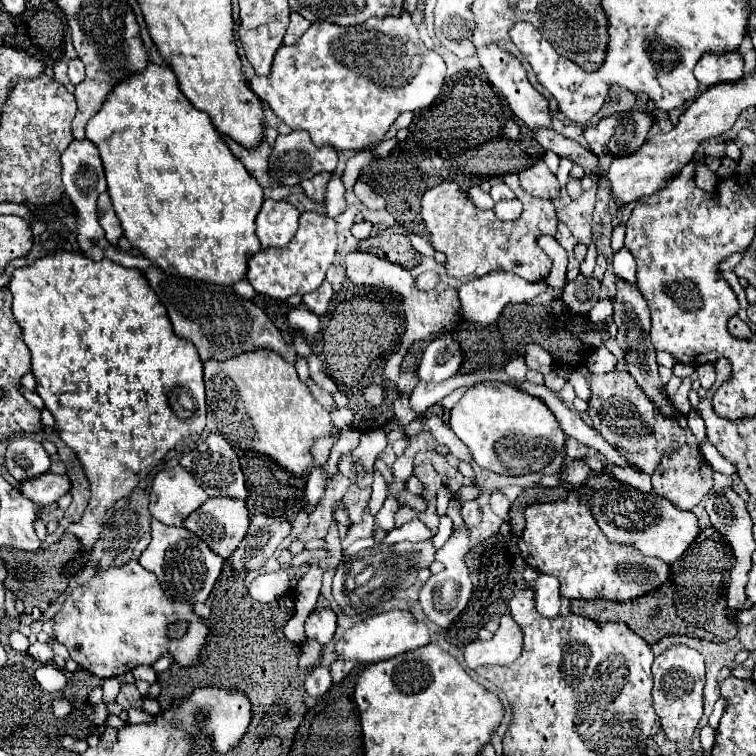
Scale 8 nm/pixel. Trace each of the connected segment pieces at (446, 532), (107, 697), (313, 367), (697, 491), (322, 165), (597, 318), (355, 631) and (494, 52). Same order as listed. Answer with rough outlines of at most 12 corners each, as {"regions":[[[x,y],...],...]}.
{"regions":[[[439,516],[438,533],[432,538],[438,550],[453,531],[452,520]],[[120,677],[104,679],[104,701],[120,693]],[[316,353],[308,357],[308,369],[320,387],[336,391],[334,381],[326,375],[324,363]],[[696,445],[660,459],[654,493],[680,509],[712,489],[712,467]],[[306,131],[278,135],[270,173],[298,185],[332,173],[336,149]],[[600,299],[588,313],[594,323],[606,323],[614,313],[612,299]],[[410,611],[352,625],[336,657],[378,663],[430,643]],[[498,43],[478,47],[490,83],[512,113],[536,129],[552,127],[548,101],[526,69]]]}

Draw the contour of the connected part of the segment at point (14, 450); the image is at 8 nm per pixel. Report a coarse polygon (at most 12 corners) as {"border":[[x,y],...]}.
{"border":[[28,435],[8,439],[4,461],[16,481],[50,469],[42,443]]}

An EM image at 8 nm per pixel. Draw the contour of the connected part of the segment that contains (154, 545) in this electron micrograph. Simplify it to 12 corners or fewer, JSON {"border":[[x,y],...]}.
{"border":[[152,519],[140,565],[168,597],[212,591],[224,559]]}

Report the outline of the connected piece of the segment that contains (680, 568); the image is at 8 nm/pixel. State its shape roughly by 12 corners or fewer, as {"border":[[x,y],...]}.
{"border":[[708,527],[662,589],[628,603],[570,601],[626,623],[650,645],[666,635],[734,639],[730,549]]}

